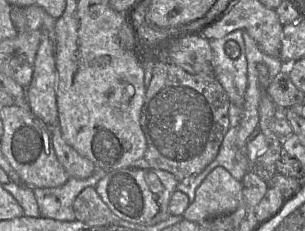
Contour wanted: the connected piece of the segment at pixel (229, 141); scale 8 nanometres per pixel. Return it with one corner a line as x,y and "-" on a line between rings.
243,31
243,39
245,42
245,51
247,58
247,77
248,85
245,93
245,101
242,107
235,104
229,104
229,129
223,138
219,152
215,159
208,164
199,174
186,178
177,184
177,190
185,193
190,203
195,199
195,191
204,179
217,167
224,168
235,179
241,181
244,175
251,169
251,163
246,154
246,145
248,137
255,131
259,125
259,101
261,98
261,89
259,81
258,64
265,64
270,73
270,77
274,78
279,72
285,71
280,57
269,56
264,53
257,45
256,41
246,32

